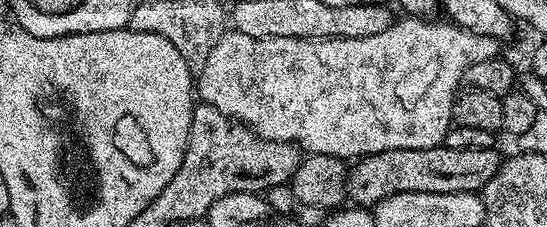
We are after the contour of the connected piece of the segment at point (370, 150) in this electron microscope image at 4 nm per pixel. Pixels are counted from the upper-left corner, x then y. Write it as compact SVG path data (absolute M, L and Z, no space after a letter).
M435 18L402 19L373 38L249 38L249 34L224 31L205 61L205 70L197 73L198 99L217 106L221 114L246 124L261 138L293 144L307 154L337 156L344 162L385 150L438 148L453 127L451 107L469 66L496 59L501 44L450 22L438 24Z

